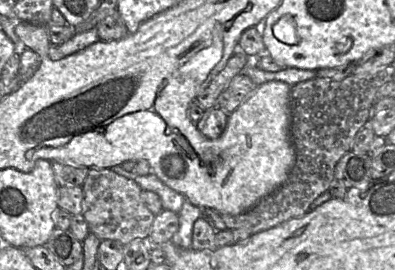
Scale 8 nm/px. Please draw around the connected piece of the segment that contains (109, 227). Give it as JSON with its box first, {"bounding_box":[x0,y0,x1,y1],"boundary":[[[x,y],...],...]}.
{"bounding_box":[82,169,155,245],"boundary":[[[89,169],[82,190],[82,215],[89,231],[100,240],[109,239],[125,245],[134,239],[148,238],[155,215],[142,202],[142,189],[135,181],[111,169]]]}

